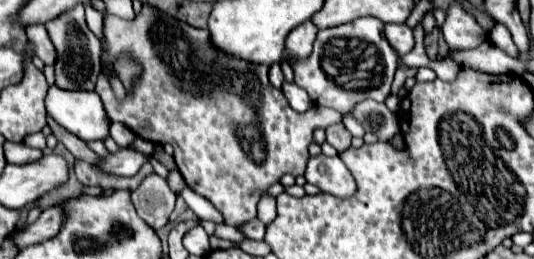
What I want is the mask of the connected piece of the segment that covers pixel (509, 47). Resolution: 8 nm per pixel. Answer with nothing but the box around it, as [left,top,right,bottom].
[488,24,518,58]

